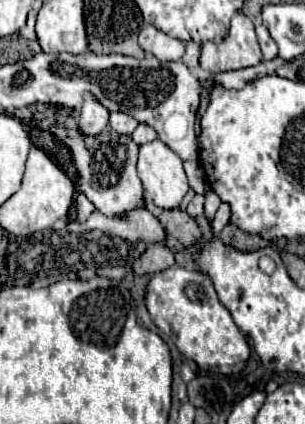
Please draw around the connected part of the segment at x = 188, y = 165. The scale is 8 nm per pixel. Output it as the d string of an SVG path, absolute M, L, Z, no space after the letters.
M185 162L183 166L189 185L197 194L203 194L211 188L209 182L207 182L205 171L199 162Z

